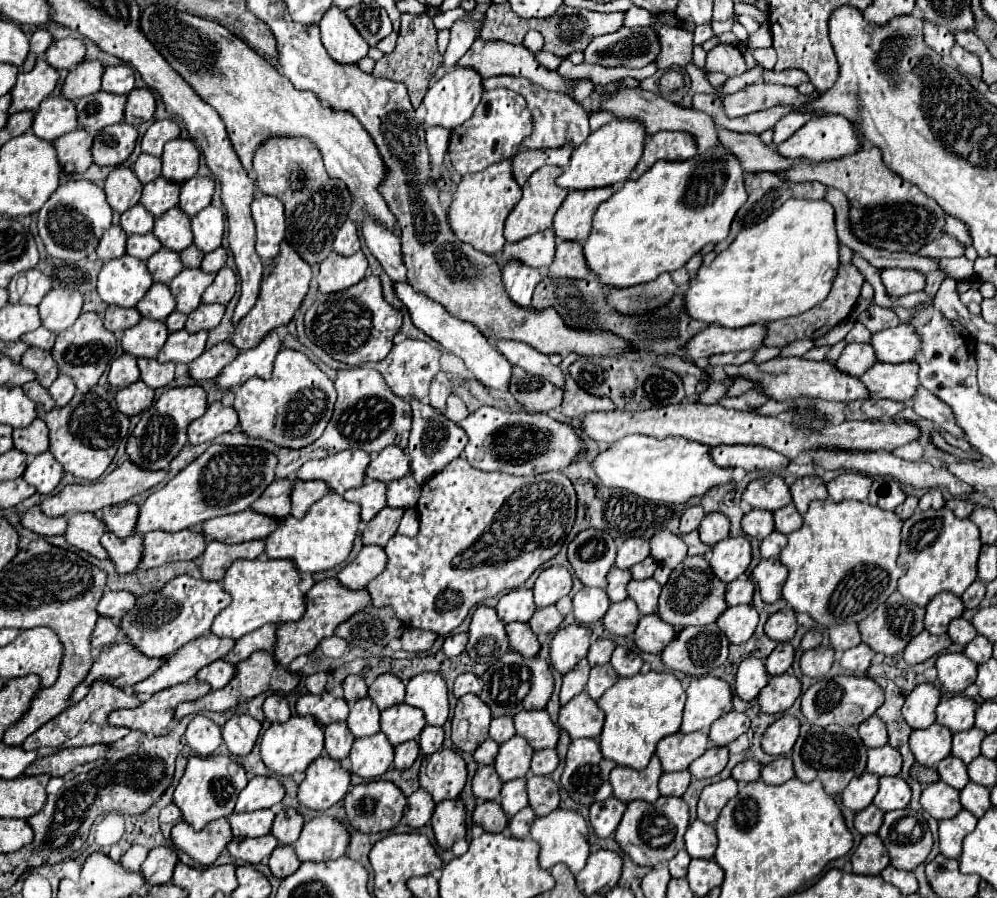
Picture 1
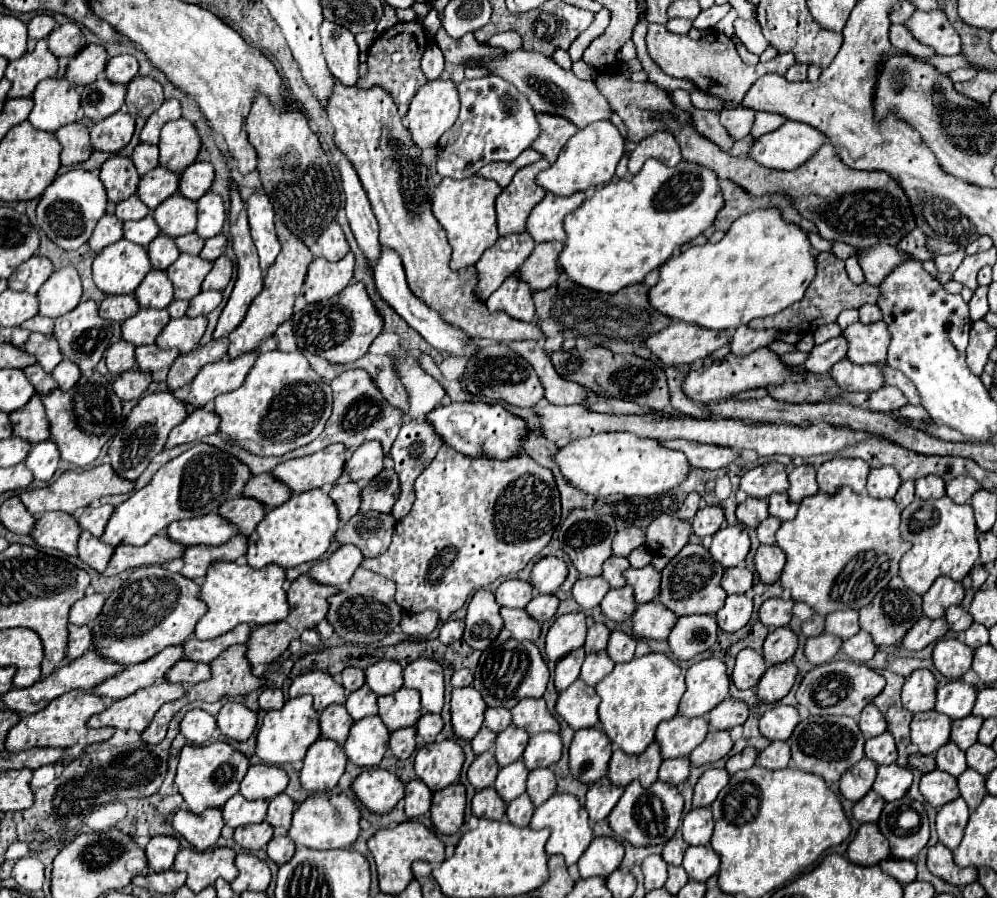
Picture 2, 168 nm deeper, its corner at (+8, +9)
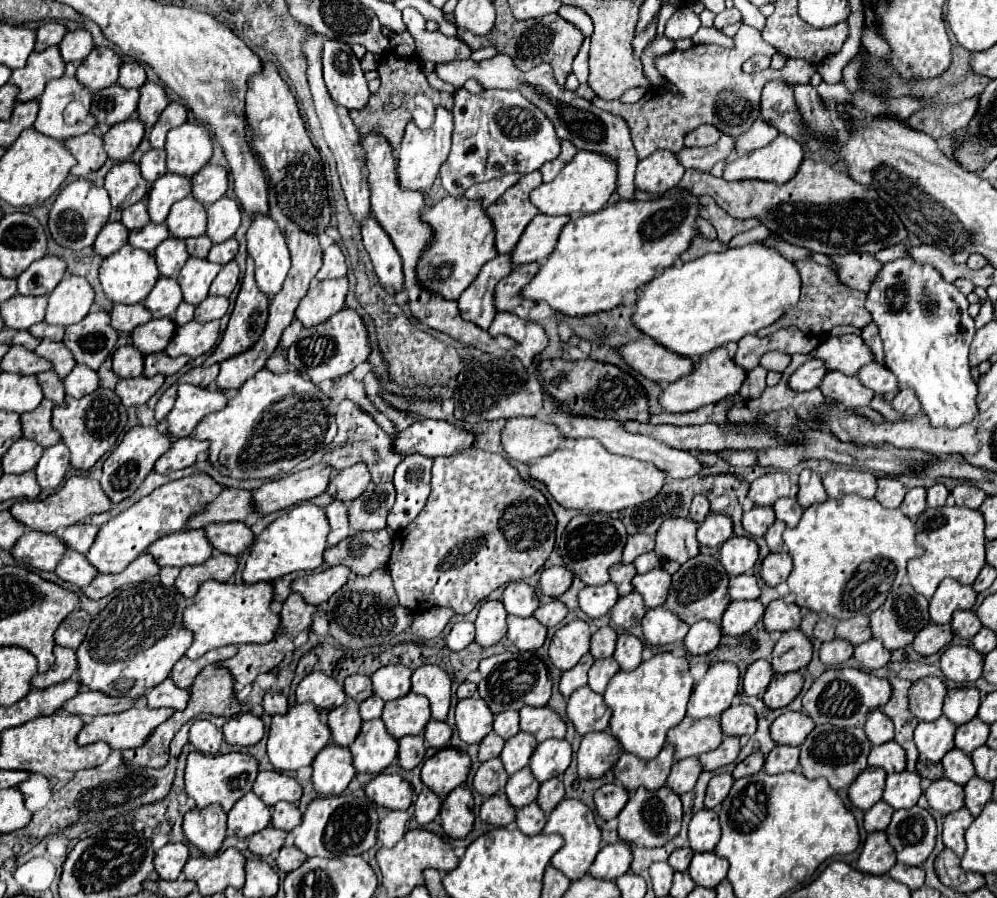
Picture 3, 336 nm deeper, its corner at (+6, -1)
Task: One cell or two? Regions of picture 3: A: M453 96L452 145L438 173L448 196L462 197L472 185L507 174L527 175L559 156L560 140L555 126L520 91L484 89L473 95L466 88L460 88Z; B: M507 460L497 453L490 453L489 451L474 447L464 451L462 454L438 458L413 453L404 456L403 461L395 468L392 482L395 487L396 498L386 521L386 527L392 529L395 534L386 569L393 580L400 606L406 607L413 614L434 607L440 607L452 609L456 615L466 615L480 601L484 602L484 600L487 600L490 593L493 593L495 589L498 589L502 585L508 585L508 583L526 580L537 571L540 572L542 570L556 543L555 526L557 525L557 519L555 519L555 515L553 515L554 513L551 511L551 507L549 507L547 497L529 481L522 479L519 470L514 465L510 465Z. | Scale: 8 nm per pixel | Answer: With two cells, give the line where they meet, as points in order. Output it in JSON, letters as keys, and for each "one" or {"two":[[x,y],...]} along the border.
{"A":"one","B":{"two":[[434,458],[429,494],[424,505],[404,528],[395,533]]}}

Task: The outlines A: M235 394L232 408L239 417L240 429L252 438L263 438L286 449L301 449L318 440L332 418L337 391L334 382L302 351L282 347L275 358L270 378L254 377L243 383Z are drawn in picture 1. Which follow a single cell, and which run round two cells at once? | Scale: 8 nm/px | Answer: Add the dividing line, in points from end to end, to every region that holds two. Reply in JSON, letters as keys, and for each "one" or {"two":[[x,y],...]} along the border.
{"A":"one"}

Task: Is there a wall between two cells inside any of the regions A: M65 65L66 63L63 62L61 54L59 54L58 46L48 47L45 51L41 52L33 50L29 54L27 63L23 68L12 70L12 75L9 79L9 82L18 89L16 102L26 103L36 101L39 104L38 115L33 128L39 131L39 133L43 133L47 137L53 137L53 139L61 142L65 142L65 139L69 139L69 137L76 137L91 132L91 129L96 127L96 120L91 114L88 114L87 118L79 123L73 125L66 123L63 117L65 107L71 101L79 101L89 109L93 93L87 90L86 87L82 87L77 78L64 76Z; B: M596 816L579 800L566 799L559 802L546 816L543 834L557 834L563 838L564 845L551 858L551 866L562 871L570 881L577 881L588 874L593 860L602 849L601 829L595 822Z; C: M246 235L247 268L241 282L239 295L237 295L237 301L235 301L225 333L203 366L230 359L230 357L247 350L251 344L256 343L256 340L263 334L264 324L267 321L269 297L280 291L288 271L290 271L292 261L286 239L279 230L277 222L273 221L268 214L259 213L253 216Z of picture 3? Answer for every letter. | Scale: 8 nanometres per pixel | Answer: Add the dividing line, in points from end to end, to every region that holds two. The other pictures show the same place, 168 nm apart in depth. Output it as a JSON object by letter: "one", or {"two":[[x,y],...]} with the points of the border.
{"A":{"two":[[63,76],[52,78],[42,90],[38,101]]},"B":"one","C":{"two":[[248,255],[254,262],[254,279],[258,288],[269,296]]}}

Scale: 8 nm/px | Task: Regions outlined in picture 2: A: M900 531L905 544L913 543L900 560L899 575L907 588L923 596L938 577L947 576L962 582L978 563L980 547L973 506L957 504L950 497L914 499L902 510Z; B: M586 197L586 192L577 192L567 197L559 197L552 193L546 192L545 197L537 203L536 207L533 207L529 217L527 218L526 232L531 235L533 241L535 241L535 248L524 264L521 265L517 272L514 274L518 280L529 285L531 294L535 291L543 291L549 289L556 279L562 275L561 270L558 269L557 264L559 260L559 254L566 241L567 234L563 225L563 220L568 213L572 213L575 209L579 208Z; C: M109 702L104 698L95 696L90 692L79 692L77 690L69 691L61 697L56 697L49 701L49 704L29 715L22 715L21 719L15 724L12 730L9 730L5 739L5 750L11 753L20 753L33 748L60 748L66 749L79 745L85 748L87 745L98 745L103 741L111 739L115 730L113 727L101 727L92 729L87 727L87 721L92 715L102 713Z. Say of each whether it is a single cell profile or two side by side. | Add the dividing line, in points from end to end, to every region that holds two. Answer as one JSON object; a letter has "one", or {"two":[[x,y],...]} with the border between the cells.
{"A":"one","B":{"two":[[563,243],[549,240],[536,244]]},"C":"one"}

